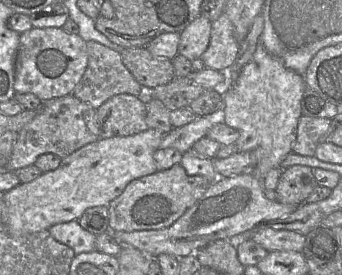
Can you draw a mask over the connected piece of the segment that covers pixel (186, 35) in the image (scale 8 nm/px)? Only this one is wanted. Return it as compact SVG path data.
M198 16L181 33L178 53L190 61L201 58L210 42L212 22Z

